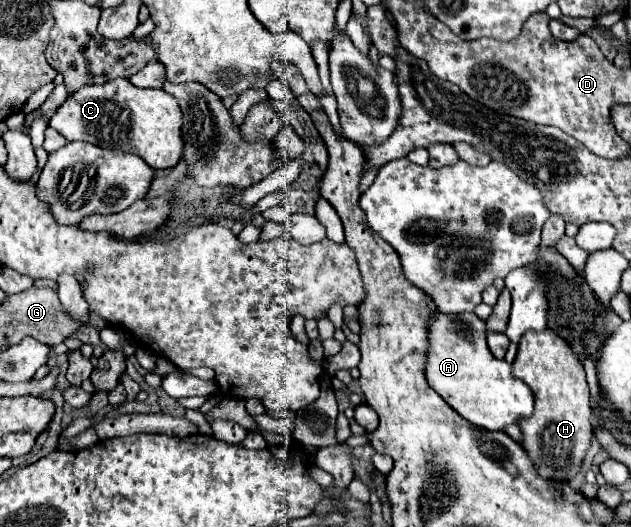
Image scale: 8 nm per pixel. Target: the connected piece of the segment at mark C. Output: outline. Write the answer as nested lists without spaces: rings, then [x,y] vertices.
[[[128,78],[104,84],[88,84],[70,94],[54,112],[50,126],[66,140],[82,140],[100,148],[116,148],[138,154],[150,168],[172,168],[180,162],[182,112],[178,100],[154,88],[136,88]]]

